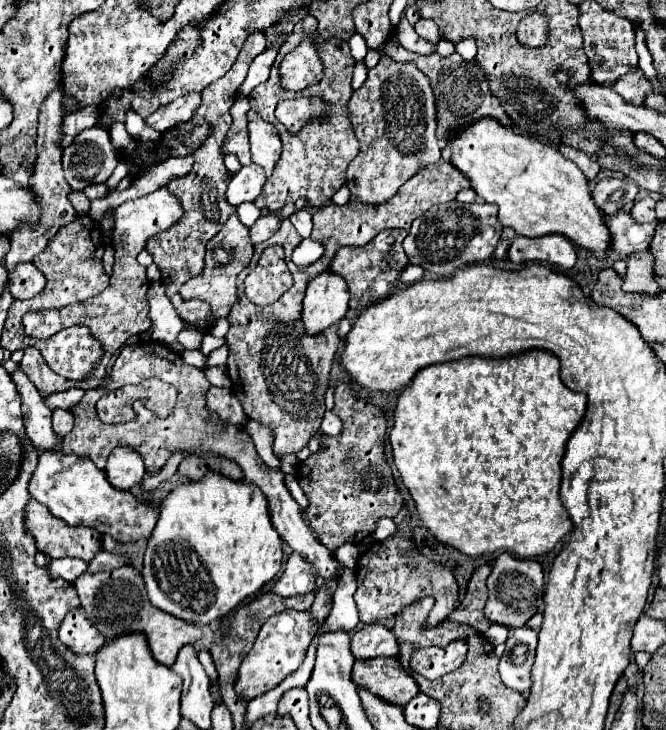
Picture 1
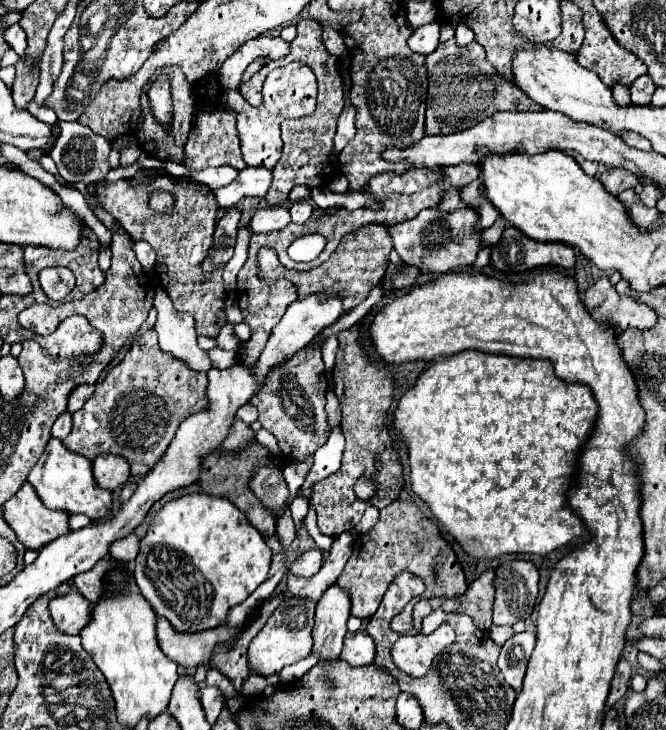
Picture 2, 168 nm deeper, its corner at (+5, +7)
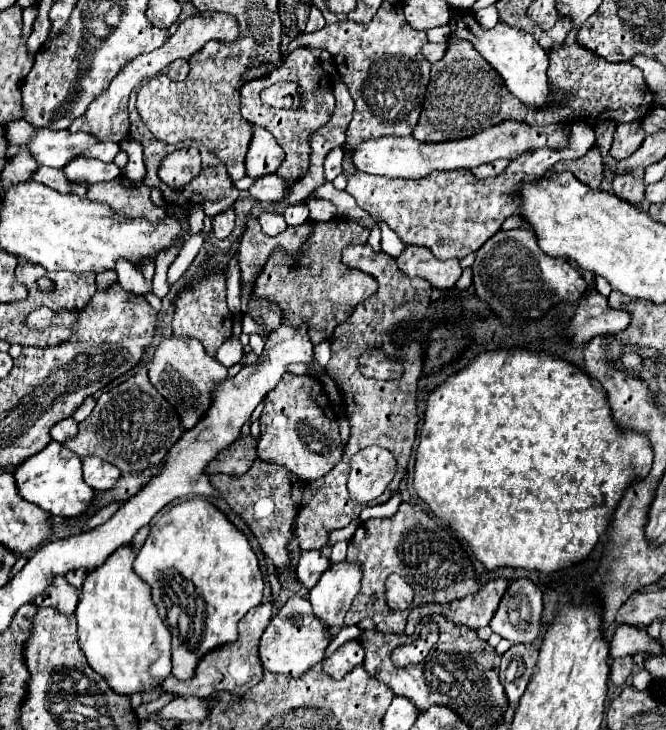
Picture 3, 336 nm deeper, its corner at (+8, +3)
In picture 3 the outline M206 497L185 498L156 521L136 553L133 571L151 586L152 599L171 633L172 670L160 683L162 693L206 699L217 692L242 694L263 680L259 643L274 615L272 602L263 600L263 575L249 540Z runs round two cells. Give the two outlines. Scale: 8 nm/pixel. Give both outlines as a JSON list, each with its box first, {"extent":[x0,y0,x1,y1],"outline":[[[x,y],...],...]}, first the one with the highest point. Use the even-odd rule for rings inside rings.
[{"extent":[132,497,264,680],"outline":[[[206,497],[185,498],[156,521],[132,564],[133,571],[151,586],[152,599],[167,631],[171,633],[170,676],[177,680],[190,680],[203,657],[225,644],[237,641],[239,621],[252,608],[259,607],[263,600],[264,582],[258,557],[246,535],[227,518],[224,512],[208,502]]]},{"extent":[160,602,274,699],"outline":[[[262,602],[259,607],[252,608],[247,615],[239,621],[239,636],[232,644],[225,644],[221,648],[210,652],[210,655],[203,657],[196,668],[195,675],[190,680],[182,681],[174,679],[173,676],[166,676],[160,683],[162,693],[173,694],[173,696],[196,696],[206,699],[217,692],[231,692],[242,694],[248,688],[254,687],[263,680],[264,669],[262,660],[259,658],[259,643],[262,634],[265,633],[270,620],[274,615],[272,602]]]}]

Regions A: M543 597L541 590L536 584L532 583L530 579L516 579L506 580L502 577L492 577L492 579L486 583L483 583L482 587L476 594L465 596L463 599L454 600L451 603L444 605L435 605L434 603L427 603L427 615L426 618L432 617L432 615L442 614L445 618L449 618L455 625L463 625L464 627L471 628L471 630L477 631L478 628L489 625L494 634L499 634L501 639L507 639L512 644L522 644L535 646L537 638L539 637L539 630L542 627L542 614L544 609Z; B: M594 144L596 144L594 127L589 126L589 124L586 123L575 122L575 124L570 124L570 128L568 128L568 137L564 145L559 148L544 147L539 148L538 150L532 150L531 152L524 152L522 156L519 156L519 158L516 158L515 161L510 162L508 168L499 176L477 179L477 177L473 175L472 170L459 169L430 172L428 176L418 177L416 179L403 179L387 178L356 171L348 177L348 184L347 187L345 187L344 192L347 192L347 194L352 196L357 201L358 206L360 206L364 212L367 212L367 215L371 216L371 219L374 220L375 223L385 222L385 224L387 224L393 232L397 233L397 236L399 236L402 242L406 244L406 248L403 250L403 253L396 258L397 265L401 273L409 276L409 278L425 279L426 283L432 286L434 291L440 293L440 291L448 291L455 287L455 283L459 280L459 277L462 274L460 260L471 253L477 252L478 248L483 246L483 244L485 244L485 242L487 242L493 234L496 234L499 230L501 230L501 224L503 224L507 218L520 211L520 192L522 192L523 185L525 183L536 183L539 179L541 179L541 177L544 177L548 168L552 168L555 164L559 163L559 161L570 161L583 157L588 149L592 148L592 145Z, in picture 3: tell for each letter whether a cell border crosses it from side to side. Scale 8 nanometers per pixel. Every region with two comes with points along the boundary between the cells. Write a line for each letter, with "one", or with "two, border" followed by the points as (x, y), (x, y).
A: two, border (510, 581), (499, 603), (489, 624)
B: two, border (406, 246), (424, 246), (439, 259), (456, 258), (459, 261)

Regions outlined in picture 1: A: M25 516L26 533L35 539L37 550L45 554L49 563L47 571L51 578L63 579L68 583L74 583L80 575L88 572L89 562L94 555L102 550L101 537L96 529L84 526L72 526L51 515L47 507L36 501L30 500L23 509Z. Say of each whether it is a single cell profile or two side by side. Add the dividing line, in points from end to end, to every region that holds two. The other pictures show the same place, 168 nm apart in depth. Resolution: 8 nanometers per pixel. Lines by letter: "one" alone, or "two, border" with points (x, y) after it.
A: two, border (49, 559), (70, 556), (82, 558), (88, 562)

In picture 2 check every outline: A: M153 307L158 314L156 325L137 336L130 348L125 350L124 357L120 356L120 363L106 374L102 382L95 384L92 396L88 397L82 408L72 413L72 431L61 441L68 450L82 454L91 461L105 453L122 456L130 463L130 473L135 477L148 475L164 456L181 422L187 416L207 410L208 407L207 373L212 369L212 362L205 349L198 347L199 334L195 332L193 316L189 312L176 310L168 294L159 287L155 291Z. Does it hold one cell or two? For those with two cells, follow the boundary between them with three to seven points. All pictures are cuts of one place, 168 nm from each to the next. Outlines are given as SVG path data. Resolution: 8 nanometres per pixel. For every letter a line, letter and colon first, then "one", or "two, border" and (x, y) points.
A: two, border (153, 329), (158, 345), (163, 351), (168, 351), (190, 367), (206, 373)

